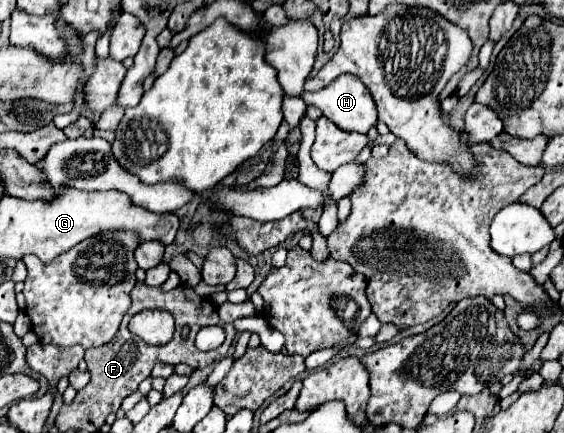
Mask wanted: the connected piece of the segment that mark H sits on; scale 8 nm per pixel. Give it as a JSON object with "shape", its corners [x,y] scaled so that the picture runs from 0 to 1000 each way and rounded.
{"shape":[[[601,176],[580,203],[573,203],[566,212],[541,212],[534,226],[541,231],[541,240],[555,240],[555,245],[569,249],[569,259],[605,300],[651,309],[654,296],[661,296],[668,286],[668,249],[665,249],[661,226],[658,226],[654,208],[647,203],[647,194],[640,194],[626,176]]]}

